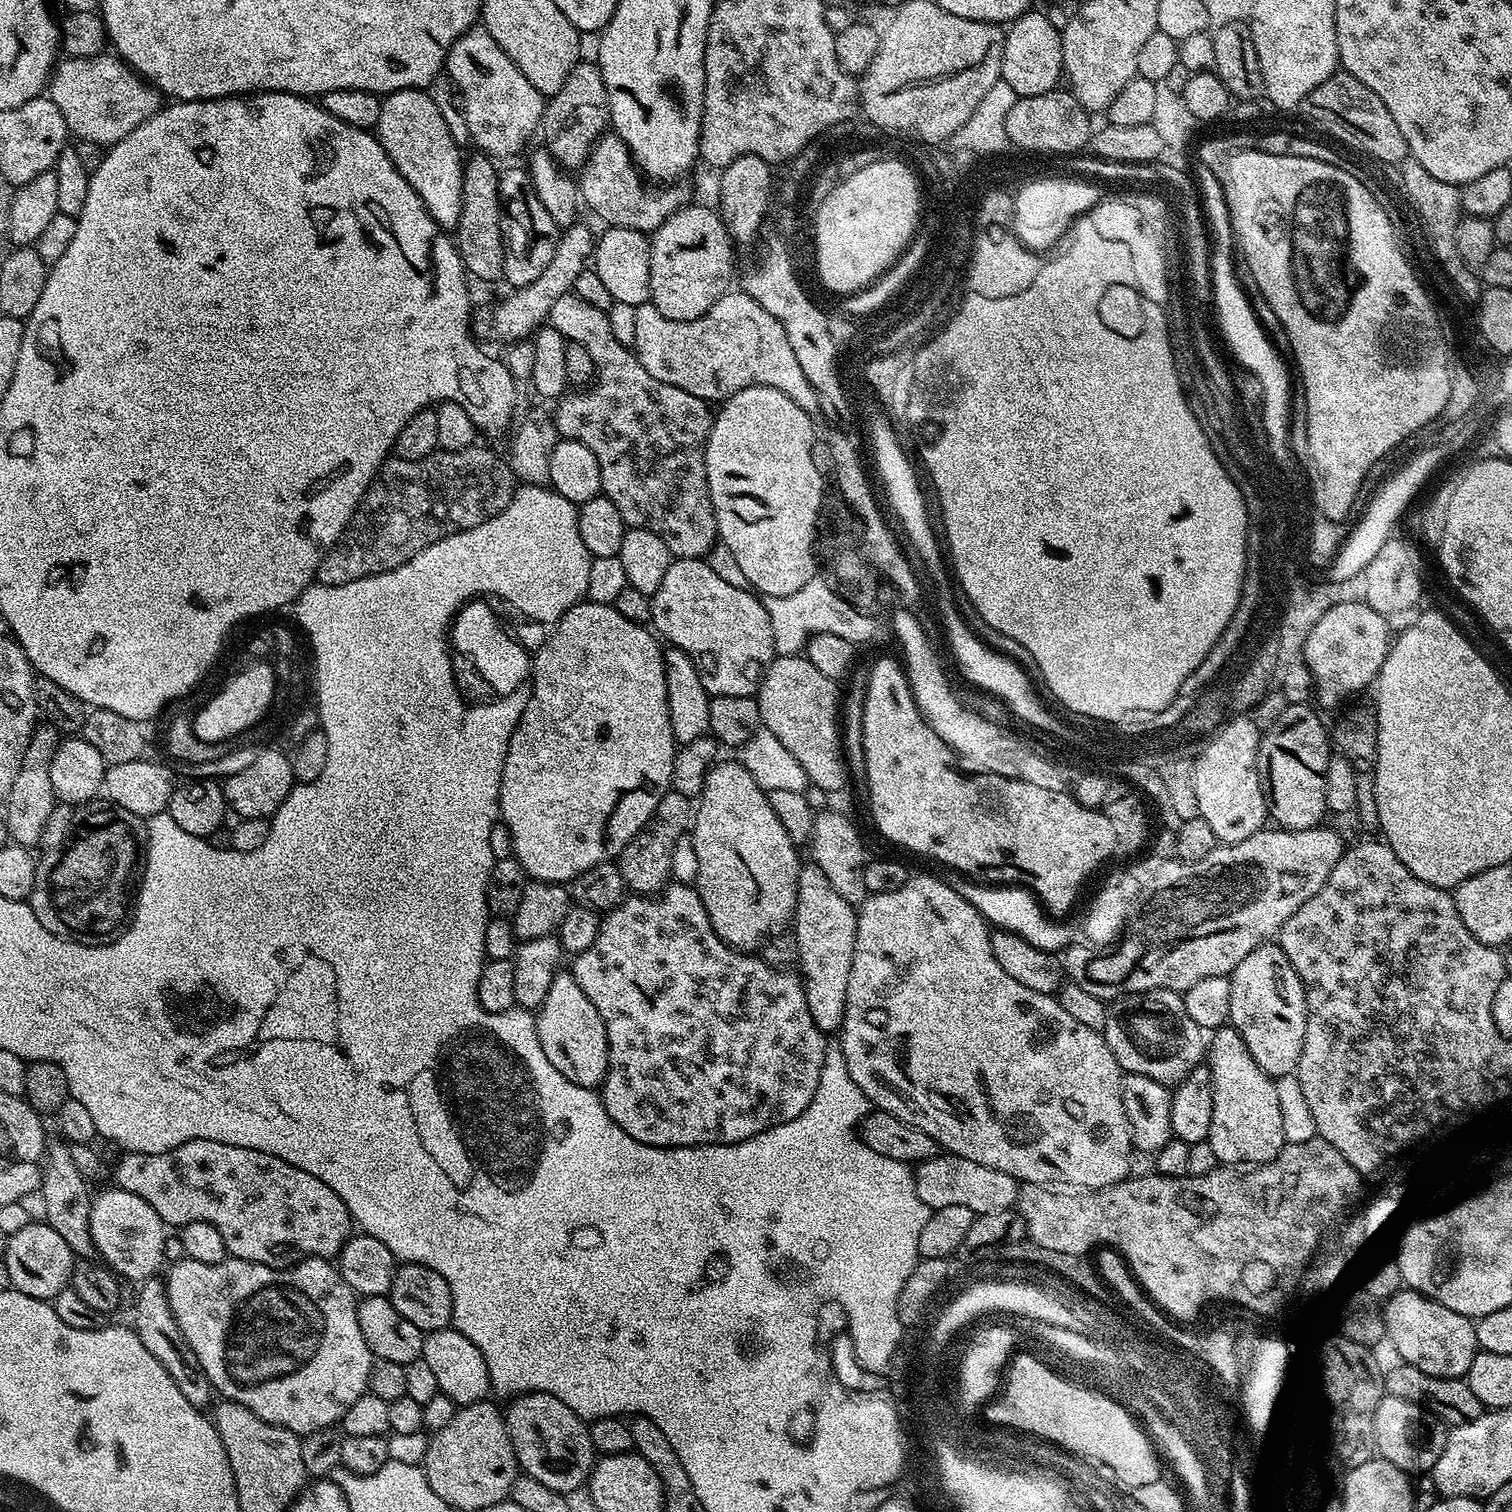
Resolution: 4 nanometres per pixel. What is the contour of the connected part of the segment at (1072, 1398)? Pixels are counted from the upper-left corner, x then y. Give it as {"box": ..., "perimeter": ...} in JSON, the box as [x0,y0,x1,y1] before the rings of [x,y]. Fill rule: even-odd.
{"box":[987,1358,1156,1484],"perimeter":[[[1027,1358],[1016,1360],[1009,1370],[1000,1400],[993,1402],[987,1415],[997,1426],[1009,1430],[1014,1427],[1031,1429],[1058,1442],[1066,1451],[1102,1462],[1118,1482],[1141,1484],[1156,1476],[1156,1464],[1152,1464],[1154,1444],[1141,1425],[1125,1412],[1100,1400],[1096,1392],[1080,1388],[1045,1364],[1035,1364]]]}

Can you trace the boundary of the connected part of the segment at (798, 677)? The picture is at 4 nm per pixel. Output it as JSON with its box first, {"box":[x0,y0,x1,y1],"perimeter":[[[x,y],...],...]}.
{"box":[755,654,849,794],"perimeter":[[[803,654],[795,656],[781,656],[777,655],[776,659],[772,661],[772,665],[766,670],[764,680],[761,682],[760,687],[755,695],[756,705],[760,708],[760,722],[763,727],[770,730],[770,734],[774,734],[774,738],[778,738],[778,742],[782,742],[782,746],[786,746],[786,750],[790,750],[790,754],[794,754],[794,758],[798,758],[798,763],[802,765],[802,770],[806,770],[806,778],[809,785],[814,788],[820,789],[821,793],[828,794],[828,792],[836,792],[840,787],[849,783],[848,765],[845,763],[845,752],[842,743],[841,725],[838,723],[838,713],[842,708],[841,693],[836,693],[838,688],[837,681],[826,678],[826,674],[822,674],[814,666],[814,662],[810,662],[808,657]]]}

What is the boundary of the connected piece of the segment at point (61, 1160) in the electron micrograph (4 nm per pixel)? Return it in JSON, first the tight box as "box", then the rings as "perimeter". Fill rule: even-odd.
{"box":[40,1142,97,1258],"perimeter":[[[64,1142],[49,1143],[42,1161],[43,1176],[40,1193],[46,1198],[46,1222],[70,1246],[73,1254],[80,1258],[92,1258],[97,1255],[96,1243],[90,1234],[90,1210],[92,1209],[93,1189],[88,1189],[89,1181],[78,1172],[71,1158],[69,1145]]]}

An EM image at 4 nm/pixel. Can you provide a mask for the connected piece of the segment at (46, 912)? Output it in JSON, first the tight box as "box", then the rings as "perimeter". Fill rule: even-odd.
{"box":[30,806,148,944],"perimeter":[[[84,806],[76,810],[73,814],[72,824],[69,826],[68,832],[63,836],[61,845],[56,849],[45,851],[39,857],[36,866],[36,881],[34,882],[30,903],[34,914],[38,918],[38,922],[42,922],[42,926],[46,926],[46,930],[50,930],[50,934],[58,934],[62,938],[73,940],[79,944],[108,944],[111,940],[116,940],[128,929],[130,917],[136,903],[138,885],[144,870],[144,855],[148,853],[148,825],[145,817],[138,814],[130,814],[130,810],[122,810],[115,806],[103,806],[104,808],[92,807],[96,806]]]}

